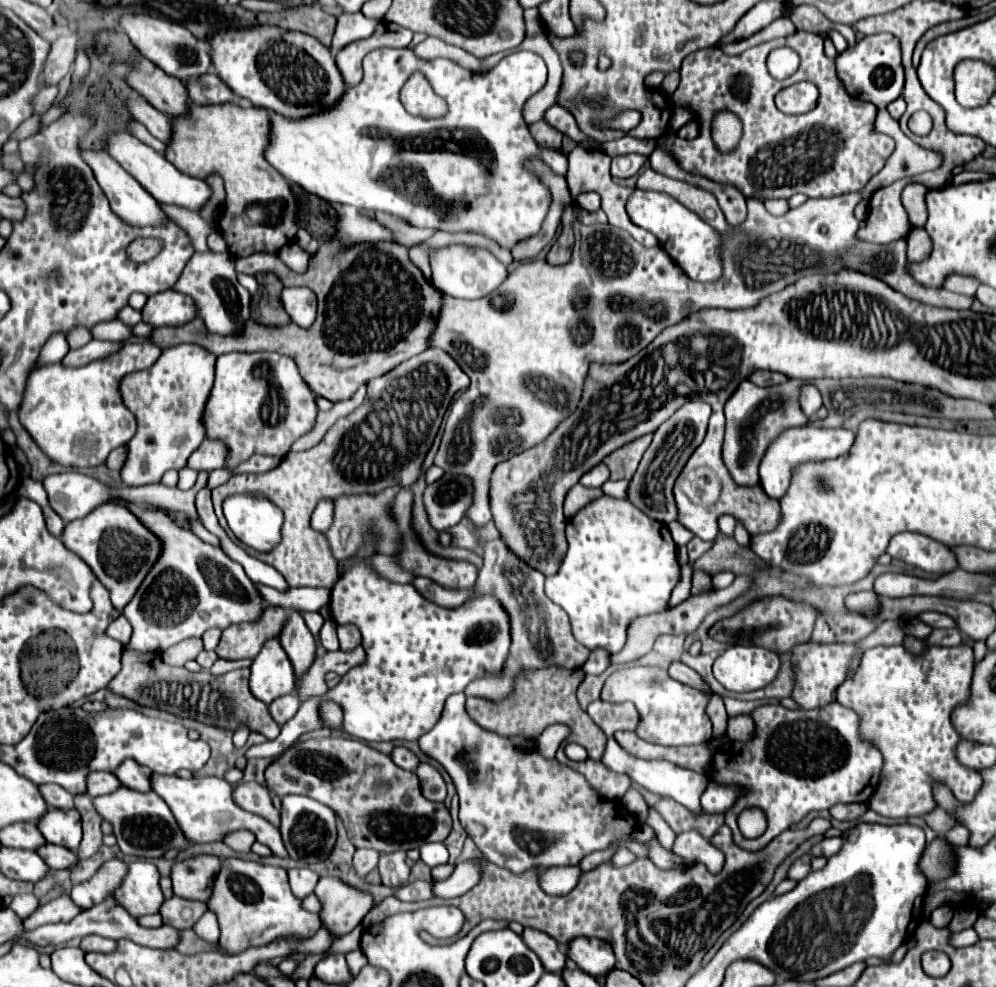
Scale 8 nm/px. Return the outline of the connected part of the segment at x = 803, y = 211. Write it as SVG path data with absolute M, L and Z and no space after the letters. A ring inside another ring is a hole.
M886 109L878 111L876 119L876 131L890 135L896 141L896 151L890 155L886 165L876 173L864 191L854 191L852 195L840 195L840 197L828 197L828 199L808 199L796 209L790 209L784 217L774 217L764 209L764 203L758 199L748 199L748 219L744 221L744 227L733 230L726 222L725 217L718 207L718 201L712 193L696 189L688 183L668 179L660 173L654 173L650 167L646 167L640 173L636 187L648 191L660 191L675 198L691 211L696 211L700 219L704 219L708 225L714 227L714 231L720 231L724 235L724 275L716 279L716 283L696 283L668 259L666 251L656 247L644 247L636 243L628 231L620 231L612 225L588 225L580 227L580 239L574 245L572 259L566 265L550 265L546 259L532 259L524 261L518 267L514 267L506 281L478 301L466 301L456 299L442 293L442 309L440 309L440 321L436 323L436 331L430 339L430 347L442 349L456 363L464 373L472 379L470 387L454 401L446 429L442 435L440 449L434 457L434 465L448 469L452 475L468 475L472 479L472 487L476 491L472 499L472 507L468 507L468 519L474 523L476 529L484 527L488 521L492 521L492 513L488 507L488 481L492 475L492 469L532 445L544 441L556 425L566 419L572 411L576 411L580 401L580 391L584 383L584 375L588 373L590 363L620 363L630 359L632 355L640 353L652 339L666 329L672 323L682 321L694 311L700 311L704 307L722 307L722 309L744 309L754 307L770 293L776 293L784 289L786 285L794 283L796 279L812 273L834 273L842 267L864 271L868 275L876 275L878 279L886 281L892 289L900 291L908 299L934 305L934 307L948 307L948 309L970 309L972 299L966 295L958 295L946 289L936 287L924 287L916 283L906 269L906 245L902 241L896 241L894 245L872 245L866 241L856 239L856 231L860 227L860 221L854 217L854 207L860 201L870 199L870 195L892 181L920 175L926 171L934 171L942 163L942 155L932 149L924 149L910 141L898 121L890 117Z

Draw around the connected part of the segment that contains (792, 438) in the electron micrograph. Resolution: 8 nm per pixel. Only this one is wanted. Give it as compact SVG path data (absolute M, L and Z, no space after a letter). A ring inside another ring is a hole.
M804 425L804 427L792 427L788 431L782 431L770 445L768 451L764 453L764 459L760 461L758 473L760 473L760 485L770 495L772 499L780 499L790 483L790 471L794 465L802 461L822 461L822 459L836 459L840 455L846 455L854 443L854 433L850 429L838 427L838 429L828 429L828 427L814 427L814 425Z

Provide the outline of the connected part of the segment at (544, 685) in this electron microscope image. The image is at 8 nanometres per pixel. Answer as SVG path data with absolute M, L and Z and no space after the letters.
M544 667L544 671L528 671L520 683L516 683L516 695L512 699L504 699L504 703L490 703L488 699L466 699L466 709L470 717L484 729L496 731L504 737L524 735L536 739L544 727L552 723L564 723L572 729L568 741L576 741L578 745L586 747L590 759L600 759L604 753L604 733L596 731L594 721L580 709L576 701L576 689L582 681L584 671L564 671L564 667Z

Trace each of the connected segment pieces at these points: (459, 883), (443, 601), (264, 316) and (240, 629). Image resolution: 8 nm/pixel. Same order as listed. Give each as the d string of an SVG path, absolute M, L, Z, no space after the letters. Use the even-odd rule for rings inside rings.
M480 859L462 861L454 867L454 873L448 879L434 883L434 893L436 893L436 897L464 895L480 881L480 873L482 873L482 861Z
M414 577L414 579L412 579L412 585L416 587L416 591L424 593L426 599L432 599L432 601L436 601L438 605L446 605L446 607L458 607L458 605L462 605L462 599L472 593L472 589L466 589L466 591L462 591L462 593L460 593L460 591L454 593L454 591L444 589L444 587L440 587L438 583L426 579L426 577Z
M256 273L254 275L260 287L262 297L254 297L252 301L252 315L262 325L284 325L290 323L288 313L280 303L280 291L284 289L280 279L270 273Z
M264 607L264 615L256 623L236 623L222 633L216 655L226 660L254 659L266 639L280 635L288 613L282 607Z

